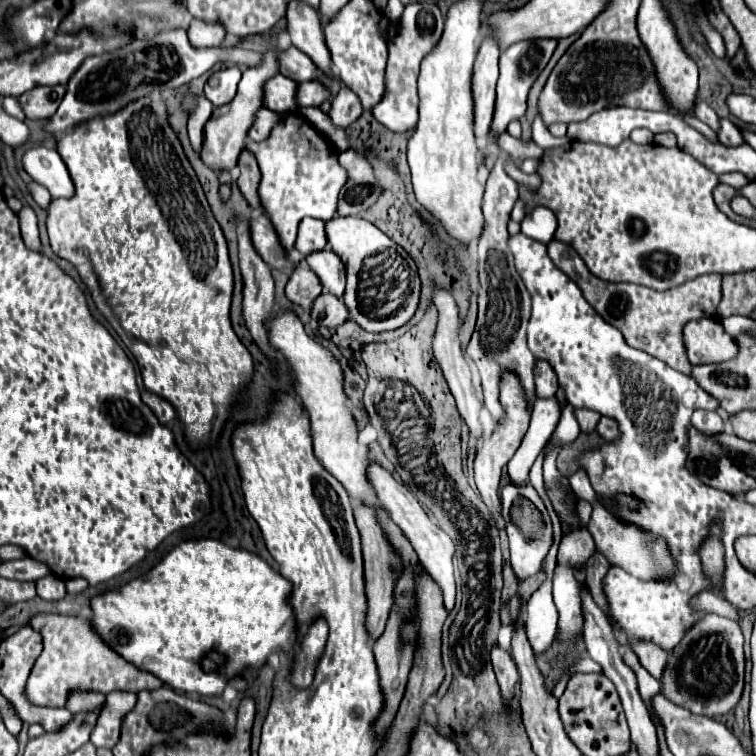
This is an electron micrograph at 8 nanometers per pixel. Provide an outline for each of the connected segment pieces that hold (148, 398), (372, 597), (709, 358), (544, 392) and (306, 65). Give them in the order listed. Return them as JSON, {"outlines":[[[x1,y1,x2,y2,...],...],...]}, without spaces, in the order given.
{"outlines":[[[144,391,142,393,142,401,146,401,146,405,158,415,158,419,162,419,162,423,168,423,170,419,174,419,174,407,160,395,156,393,150,393,150,391]],[[360,503,354,505,354,517,356,525,362,535,362,555,364,555,364,579,366,579,366,599,368,599,368,611,366,611,366,631,372,641,380,639,394,603,394,583,398,581,402,563,400,559,392,553,390,545,386,543,378,521,374,519,374,511,370,507,362,507]],[[698,319,686,323,686,351,694,365,722,363,738,355,738,345,716,319]],[[536,359,534,383,536,383,538,397,554,397,558,389,558,377,554,373,554,367,546,359]],[[288,47,286,51,282,51,282,75,294,79,296,83,304,83,304,81,314,81,318,73,316,63,302,51,298,51,296,47]]]}

